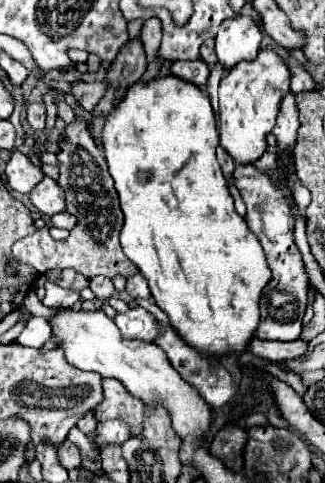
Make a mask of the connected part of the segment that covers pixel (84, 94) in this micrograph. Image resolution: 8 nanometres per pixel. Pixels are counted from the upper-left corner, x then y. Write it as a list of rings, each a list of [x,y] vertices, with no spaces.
[[[102,80],[102,82],[92,82],[92,84],[86,84],[86,82],[80,82],[72,88],[72,94],[76,96],[76,100],[88,110],[92,112],[92,108],[98,104],[98,100],[106,94],[106,88],[108,88],[108,80]]]

